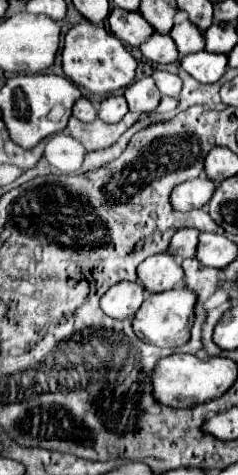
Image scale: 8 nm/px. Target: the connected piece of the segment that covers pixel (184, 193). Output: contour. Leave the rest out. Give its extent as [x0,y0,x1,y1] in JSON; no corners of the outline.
[170,175,214,211]

